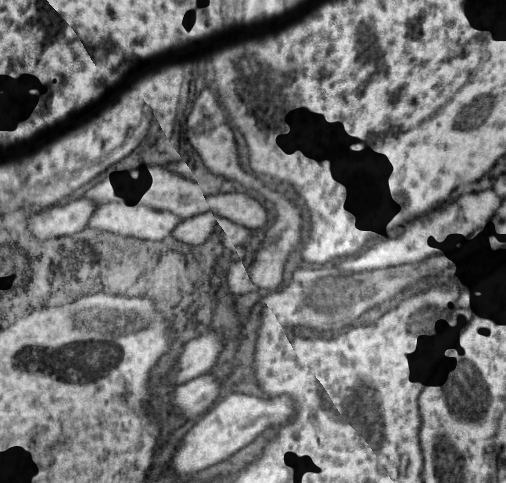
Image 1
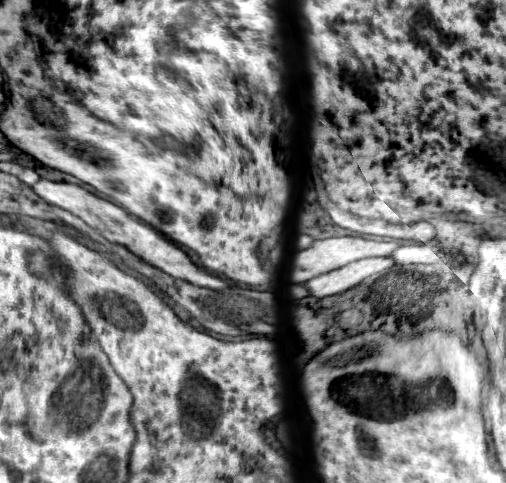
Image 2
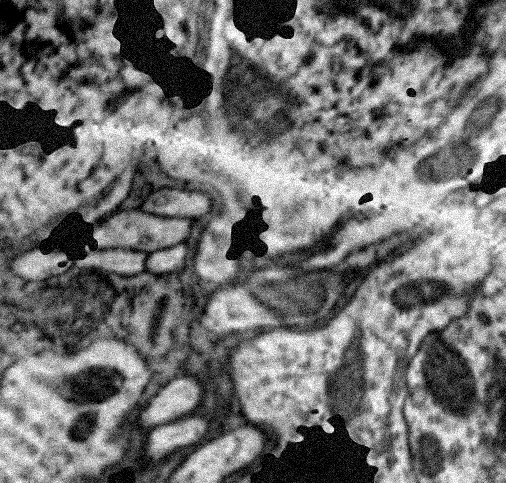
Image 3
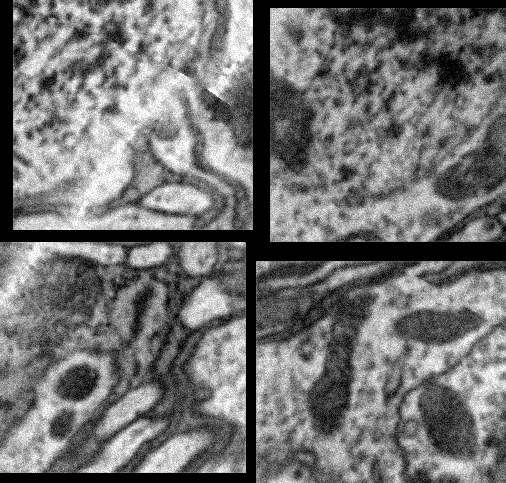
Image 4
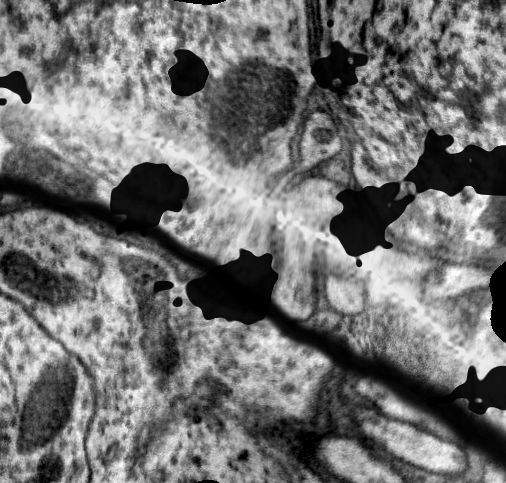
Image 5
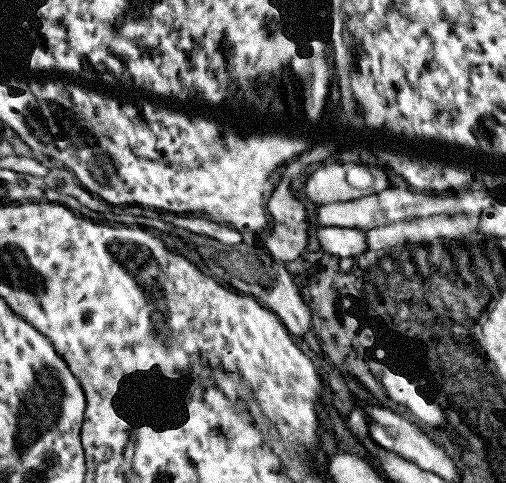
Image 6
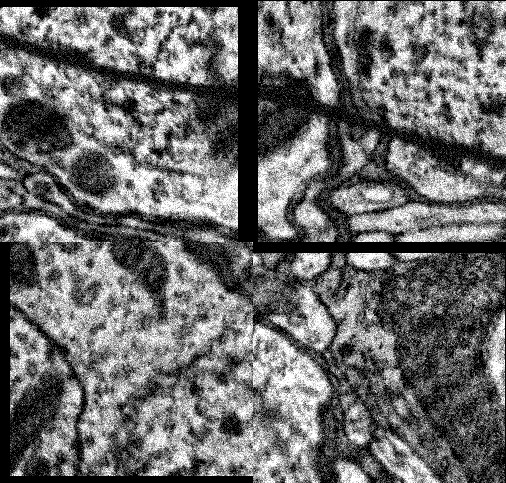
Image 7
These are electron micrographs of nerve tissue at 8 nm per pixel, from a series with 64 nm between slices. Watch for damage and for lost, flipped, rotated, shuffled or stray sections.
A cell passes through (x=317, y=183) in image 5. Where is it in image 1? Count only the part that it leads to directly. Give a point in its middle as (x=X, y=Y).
(x=243, y=210)

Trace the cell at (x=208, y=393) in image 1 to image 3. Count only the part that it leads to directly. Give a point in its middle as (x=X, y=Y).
(x=190, y=429)

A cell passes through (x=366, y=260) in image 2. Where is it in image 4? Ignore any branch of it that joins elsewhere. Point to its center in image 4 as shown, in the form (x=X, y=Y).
(x=99, y=253)

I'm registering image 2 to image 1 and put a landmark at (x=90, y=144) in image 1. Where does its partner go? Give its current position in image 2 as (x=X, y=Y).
(x=373, y=210)

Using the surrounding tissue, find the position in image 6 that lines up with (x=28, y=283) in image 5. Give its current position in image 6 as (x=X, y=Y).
(x=15, y=279)

